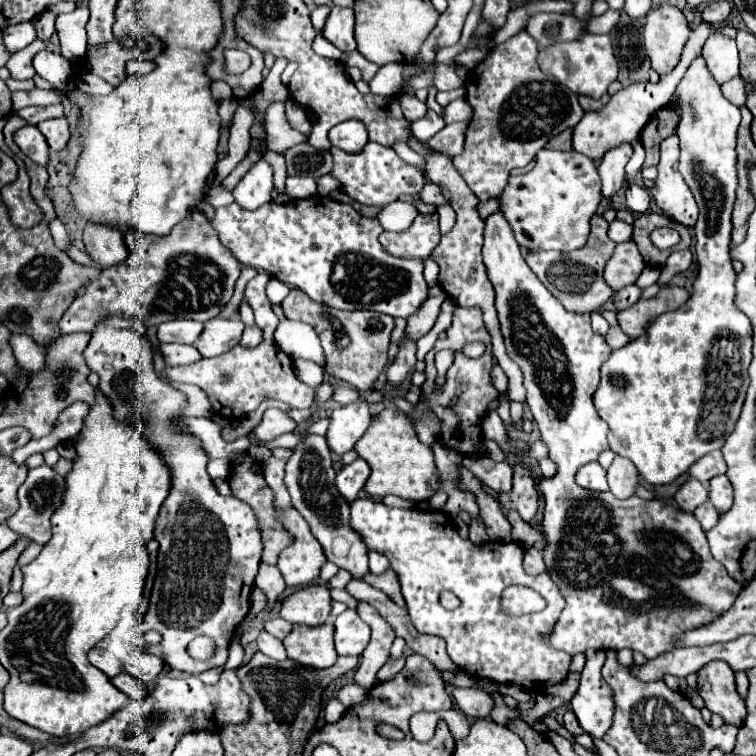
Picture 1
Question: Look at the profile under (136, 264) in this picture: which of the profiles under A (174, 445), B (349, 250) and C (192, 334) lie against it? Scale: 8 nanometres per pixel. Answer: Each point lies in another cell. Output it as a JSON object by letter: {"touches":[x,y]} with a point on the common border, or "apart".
{"A":{"touches":[104,317]},"B":{"touches":[224,245]},"C":{"touches":[181,319]}}

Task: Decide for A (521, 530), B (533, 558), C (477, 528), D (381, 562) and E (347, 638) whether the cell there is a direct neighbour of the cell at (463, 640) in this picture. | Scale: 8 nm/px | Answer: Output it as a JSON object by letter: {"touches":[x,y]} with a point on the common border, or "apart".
{"A":{"touches":[519,543]},"B":{"touches":[525,570]},"C":{"touches":[478,541]},"D":{"touches":[383,555]},"E":"apart"}

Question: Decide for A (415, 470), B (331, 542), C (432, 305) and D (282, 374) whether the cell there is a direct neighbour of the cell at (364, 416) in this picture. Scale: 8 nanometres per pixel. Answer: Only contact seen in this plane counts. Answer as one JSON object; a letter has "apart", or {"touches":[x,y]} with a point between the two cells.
{"A":{"touches":[364,433]},"B":{"touches":[327,443]},"C":"apart","D":"apart"}

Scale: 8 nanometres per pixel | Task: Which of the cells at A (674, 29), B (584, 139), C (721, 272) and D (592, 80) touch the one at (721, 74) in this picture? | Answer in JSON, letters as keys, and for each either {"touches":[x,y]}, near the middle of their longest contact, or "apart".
{"A":"apart","B":{"touches":[711,36]},"C":{"touches":[709,71]},"D":"apart"}

